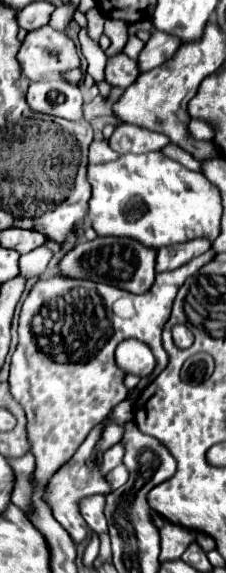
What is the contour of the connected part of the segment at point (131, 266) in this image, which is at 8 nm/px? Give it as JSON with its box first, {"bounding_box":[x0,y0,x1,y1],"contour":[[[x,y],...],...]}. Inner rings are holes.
{"bounding_box":[57,237,157,293],"contour":[[[97,237],[93,241],[81,241],[71,251],[67,251],[59,261],[57,273],[69,275],[71,279],[101,279],[101,283],[109,283],[129,293],[145,293],[155,281],[155,255],[157,251],[141,247],[141,243],[137,243],[135,239]]]}

